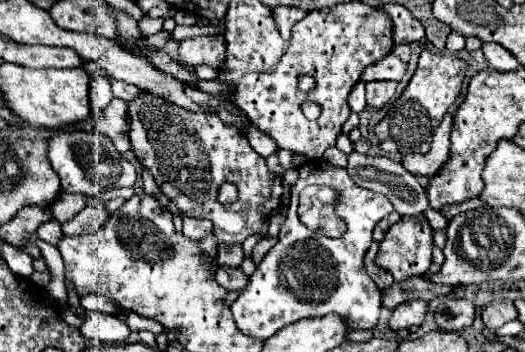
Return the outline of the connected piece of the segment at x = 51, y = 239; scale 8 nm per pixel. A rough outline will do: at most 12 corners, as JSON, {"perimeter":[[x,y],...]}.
{"perimeter":[[57,220],[39,226],[37,236],[49,244],[63,238]]}

